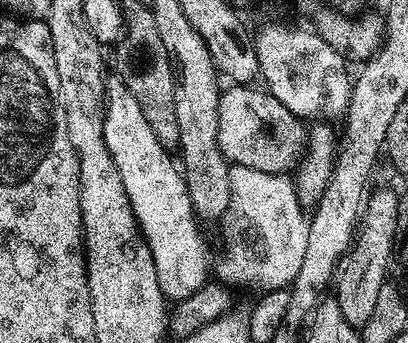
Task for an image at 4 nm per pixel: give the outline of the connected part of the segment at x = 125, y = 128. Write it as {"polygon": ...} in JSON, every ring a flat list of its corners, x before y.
{"polygon":[[126,85,118,86,114,90,114,98,118,98,118,110,110,114,110,122,102,120,102,134,106,141,108,152,120,172,120,180,124,184,124,192,128,192,130,207,134,213,134,219,138,221,138,228,146,246,152,252,152,260,156,264,156,280,160,280,160,288,167,299,181,300,192,296,208,280,206,274,210,270,210,258,206,255,206,242,202,239,203,227,200,219,194,213,194,205,188,196,188,188,183,171,179,163,170,159,167,147,152,132,152,124,144,116,140,104,136,104,136,96,126,90]]}

